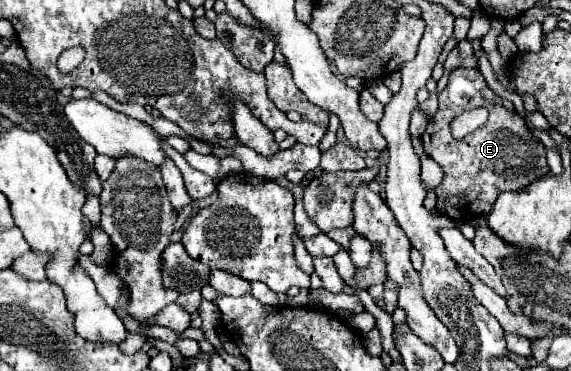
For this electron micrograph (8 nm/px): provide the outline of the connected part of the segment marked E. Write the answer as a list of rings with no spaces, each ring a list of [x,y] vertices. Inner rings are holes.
[[[452,70],[446,88],[438,92],[440,108],[430,118],[428,128],[422,134],[426,154],[444,170],[444,178],[434,190],[438,196],[436,210],[456,222],[468,222],[482,212],[490,212],[500,192],[526,188],[530,182],[548,174],[544,144],[530,134],[522,116],[510,112],[502,104],[486,100],[482,96],[482,88],[486,88],[486,80],[480,70]],[[480,106],[486,106],[490,112],[486,124],[462,140],[450,138],[450,120],[464,110]]]

